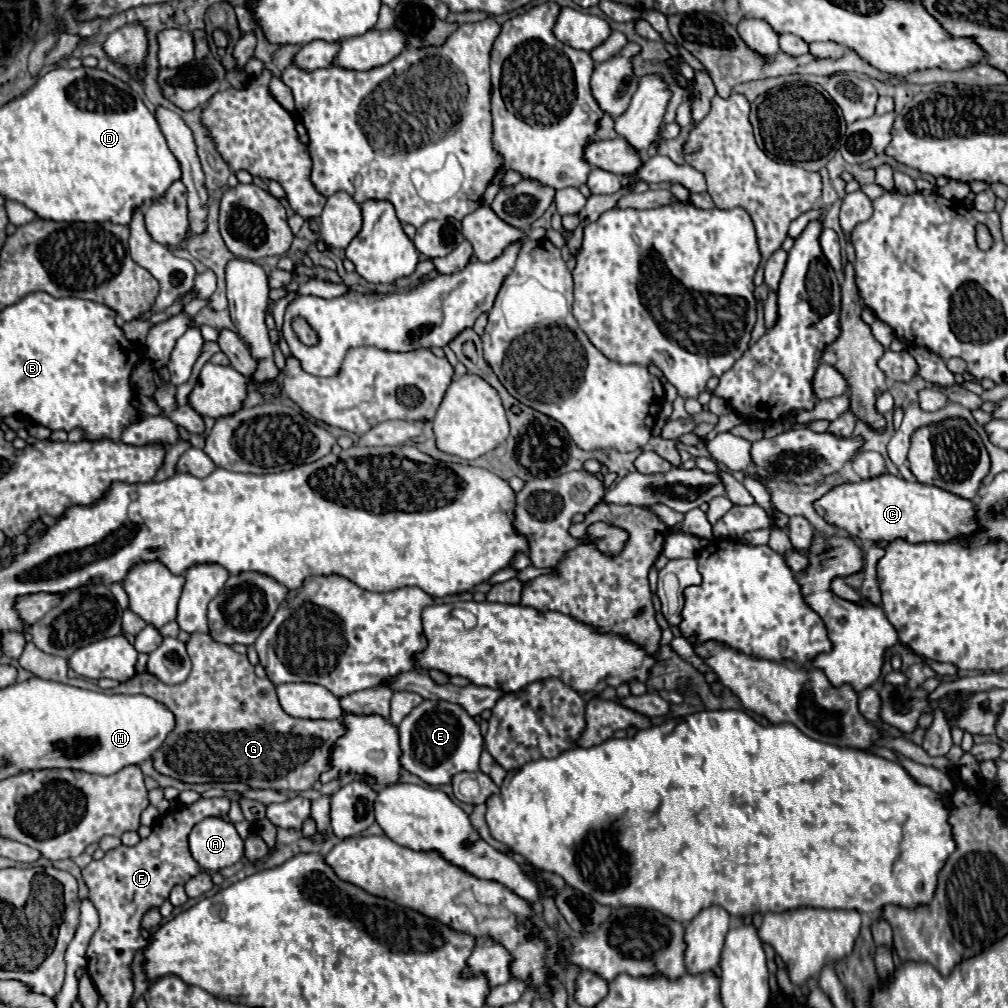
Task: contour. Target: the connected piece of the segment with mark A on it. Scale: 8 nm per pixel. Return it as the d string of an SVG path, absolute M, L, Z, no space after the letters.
M208 817L194 825L188 835L190 853L204 871L220 871L238 863L244 855L244 841L232 823Z

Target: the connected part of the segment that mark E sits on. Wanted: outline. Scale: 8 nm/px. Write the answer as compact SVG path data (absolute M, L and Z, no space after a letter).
M424 699L400 723L400 747L400 761L408 773L418 775L430 785L444 785L450 783L456 773L478 771L484 739L480 725L466 713L464 707L442 699Z

